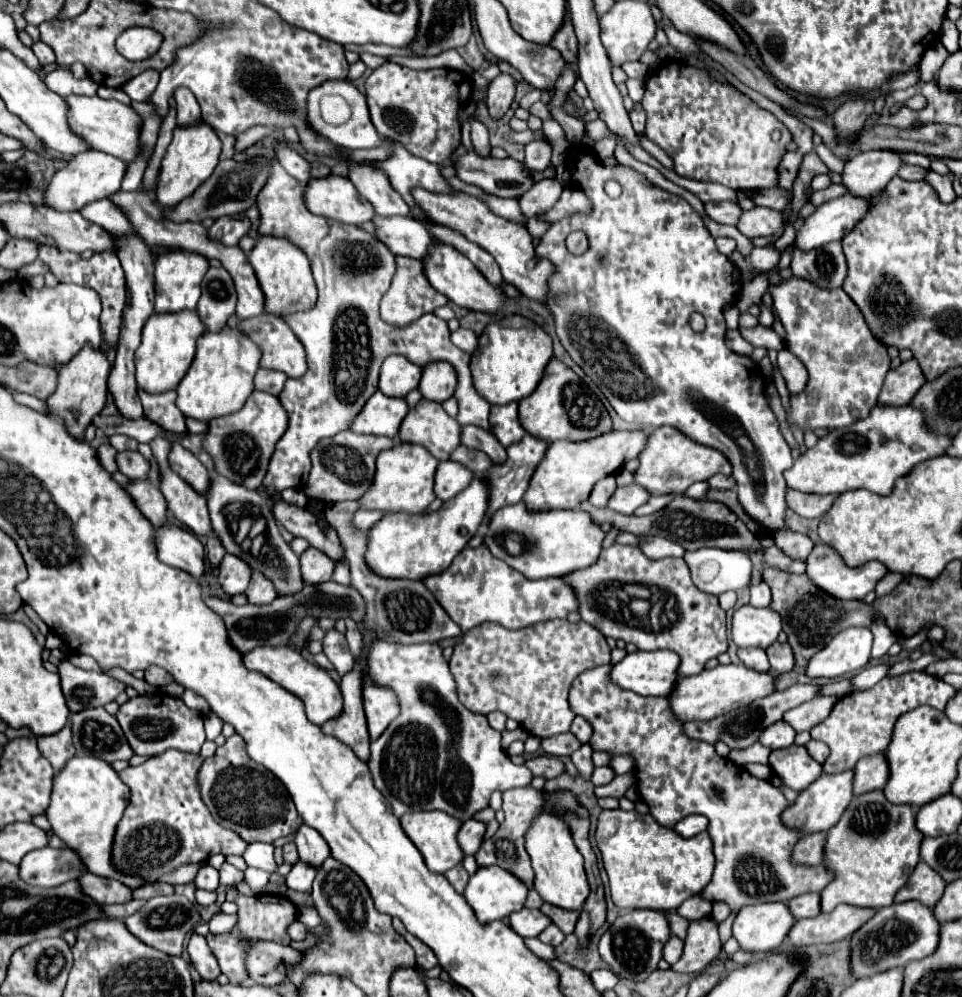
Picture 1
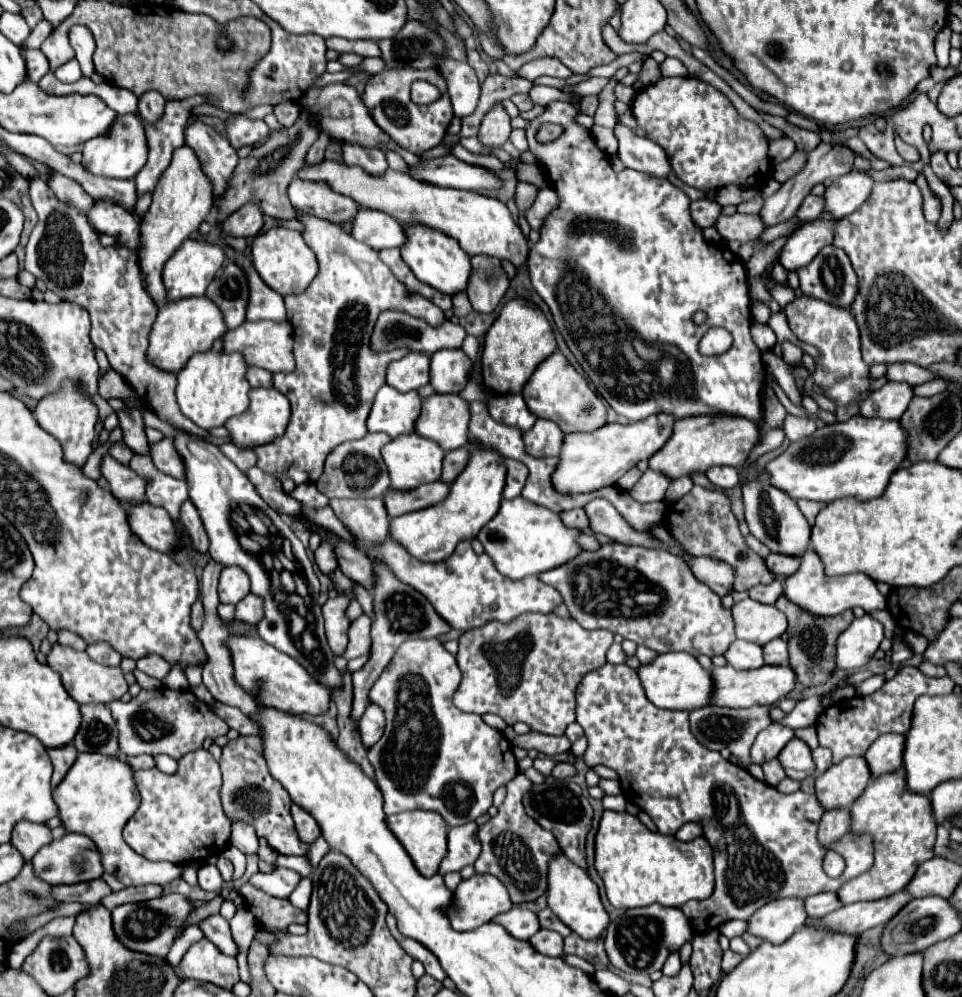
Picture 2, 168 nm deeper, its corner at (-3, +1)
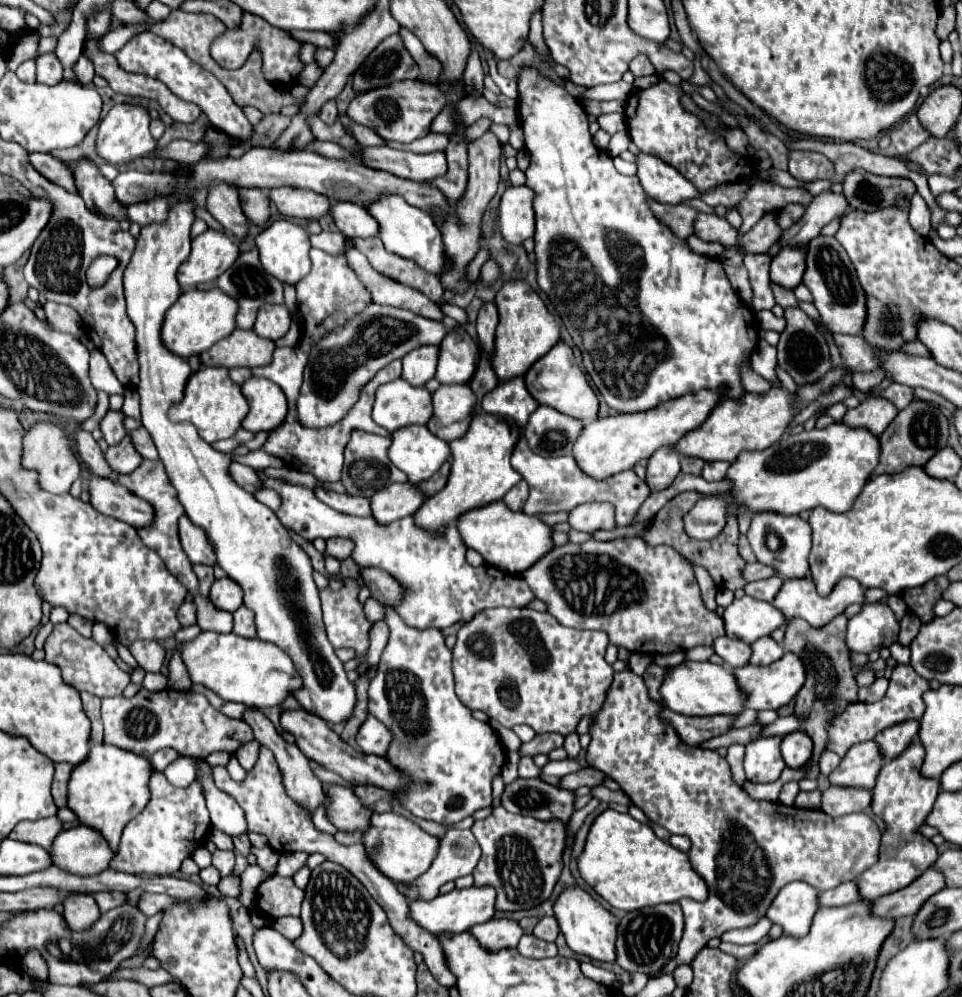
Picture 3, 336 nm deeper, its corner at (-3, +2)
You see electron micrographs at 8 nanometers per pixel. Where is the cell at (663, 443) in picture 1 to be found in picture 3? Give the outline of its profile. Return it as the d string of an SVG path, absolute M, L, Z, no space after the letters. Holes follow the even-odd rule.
M771 387L769 393L745 393L745 397L741 397L741 403L721 401L719 405L715 405L715 409L699 425L699 429L691 429L689 433L685 433L673 445L673 449L681 455L699 457L703 461L729 461L729 463L733 463L739 457L739 453L743 453L743 451L761 451L761 449L767 449L769 445L773 445L775 441L779 441L791 419L793 419L793 395L787 393L785 389Z

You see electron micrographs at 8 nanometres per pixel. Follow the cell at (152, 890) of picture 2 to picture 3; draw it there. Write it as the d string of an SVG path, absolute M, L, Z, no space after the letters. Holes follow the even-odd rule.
M95 893L93 897L95 897L101 913L107 913L109 909L113 909L117 905L127 903L127 893Z

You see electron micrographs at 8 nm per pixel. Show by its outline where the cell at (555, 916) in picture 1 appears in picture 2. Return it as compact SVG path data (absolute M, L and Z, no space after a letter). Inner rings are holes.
M549 908L541 910L541 912L537 914L537 918L539 918L541 928L545 928L545 930L555 930L555 932L559 932L563 938L571 934L571 930L569 930L569 928L567 928L567 926L549 910Z

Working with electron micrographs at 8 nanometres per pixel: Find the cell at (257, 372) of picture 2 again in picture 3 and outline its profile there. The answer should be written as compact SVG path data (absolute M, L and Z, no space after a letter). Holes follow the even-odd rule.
M237 367L237 369L229 369L229 377L231 377L235 383L243 385L247 379L253 377L253 371L251 371L249 367Z

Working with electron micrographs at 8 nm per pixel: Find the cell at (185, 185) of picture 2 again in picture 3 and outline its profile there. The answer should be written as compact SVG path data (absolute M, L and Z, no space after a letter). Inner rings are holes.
M179 199L173 207L169 207L169 217L161 223L161 225L145 225L145 229L141 229L139 237L137 237L137 247L135 253L125 269L125 299L127 299L127 315L133 321L135 329L137 329L137 351L139 351L139 363L141 363L141 383L139 383L139 395L141 395L141 421L143 427L151 433L153 443L159 451L159 457L167 469L167 475L177 491L179 501L185 507L187 517L201 529L205 529L209 543L213 545L215 557L217 557L217 565L227 573L227 577L231 577L233 581L237 581L245 593L243 601L245 605L255 613L255 625L257 625L257 637L263 641L271 641L277 647L281 647L283 651L289 653L289 657L295 663L295 669L299 671L299 675L303 677L303 689L295 691L293 697L303 705L305 711L331 721L331 723L339 723L339 721L347 721L353 705L355 705L355 687L353 683L347 679L347 673L343 669L343 663L337 659L333 645L329 643L327 635L325 635L325 625L321 619L321 601L319 601L319 589L313 581L313 565L309 555L291 539L289 531L281 525L281 521L277 519L277 515L263 505L261 501L257 501L257 497L245 489L241 489L233 477L229 477L229 465L231 465L231 453L219 453L215 451L211 445L205 445L205 441L201 441L201 437L197 437L197 429L193 429L193 425L189 423L175 423L169 417L169 409L175 401L181 399L183 395L183 387L191 375L191 367L187 365L185 359L173 355L171 351L167 351L161 343L161 323L165 317L165 311L177 301L177 297L181 295L181 287L177 285L177 269L181 263L187 261L189 251L191 251L191 225L195 221L195 201L193 199ZM277 561L283 563L281 567L281 575L277 569ZM293 571L295 577L295 585L293 587L281 587L283 577L287 577Z

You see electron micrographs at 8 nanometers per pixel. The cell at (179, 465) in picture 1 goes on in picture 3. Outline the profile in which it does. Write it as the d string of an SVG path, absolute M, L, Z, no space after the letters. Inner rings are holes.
M139 427L139 429L131 431L131 437L133 437L133 445L141 453L141 457L157 461L157 449L155 449L153 439L149 437L149 431L145 427Z

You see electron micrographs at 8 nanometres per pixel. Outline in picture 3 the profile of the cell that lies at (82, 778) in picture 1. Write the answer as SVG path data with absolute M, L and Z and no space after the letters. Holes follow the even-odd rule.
M93 745L87 759L73 767L73 773L71 773L71 779L69 779L67 807L77 815L79 823L89 825L91 829L95 827L105 837L105 841L109 841L109 847L113 849L113 853L117 853L123 827L133 817L137 817L143 811L143 807L147 805L147 801L149 801L149 787L147 787L149 775L151 775L151 765L149 765L149 761L145 757L137 757L137 755L129 753L129 751L121 751L121 749L113 747L113 745Z

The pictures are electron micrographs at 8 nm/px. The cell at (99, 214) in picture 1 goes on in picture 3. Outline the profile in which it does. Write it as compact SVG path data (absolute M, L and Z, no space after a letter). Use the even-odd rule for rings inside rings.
M31 153L29 155L31 165L49 181L61 185L63 189L67 189L69 193L77 193L75 187L75 179L73 173L69 171L69 167L65 163L61 163L57 157L53 157L51 153Z

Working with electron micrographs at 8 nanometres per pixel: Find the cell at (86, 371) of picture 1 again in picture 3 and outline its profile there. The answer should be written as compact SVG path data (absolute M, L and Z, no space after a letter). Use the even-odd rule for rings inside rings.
M37 421L25 435L23 445L23 465L29 469L39 471L39 485L49 493L65 493L69 491L71 483L79 477L81 465L71 449L71 437L65 433L65 429L55 421Z

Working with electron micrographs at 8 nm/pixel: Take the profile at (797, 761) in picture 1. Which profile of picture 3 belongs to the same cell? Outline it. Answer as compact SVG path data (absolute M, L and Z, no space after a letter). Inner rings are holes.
M793 731L783 737L781 753L783 753L783 761L787 767L799 769L809 761L813 753L813 741L805 731Z

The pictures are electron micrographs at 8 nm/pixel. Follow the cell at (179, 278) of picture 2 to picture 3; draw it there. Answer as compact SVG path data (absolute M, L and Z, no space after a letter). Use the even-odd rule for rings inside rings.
M207 229L205 233L197 235L197 237L191 241L191 255L189 255L189 259L179 267L177 281L179 281L181 289L197 287L199 283L209 283L209 281L217 279L221 273L225 273L225 269L229 269L237 257L239 257L239 247L237 247L237 243L235 243L229 235L225 235L223 231Z

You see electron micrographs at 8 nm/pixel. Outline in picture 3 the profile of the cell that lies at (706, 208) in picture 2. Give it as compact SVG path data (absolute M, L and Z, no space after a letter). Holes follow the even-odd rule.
M653 203L651 207L653 207L653 213L657 213L657 217L661 217L661 221L665 225L669 225L673 233L677 233L677 237L685 237L687 239L693 233L695 217L699 215L697 209L691 209L685 203L681 203L681 205Z

